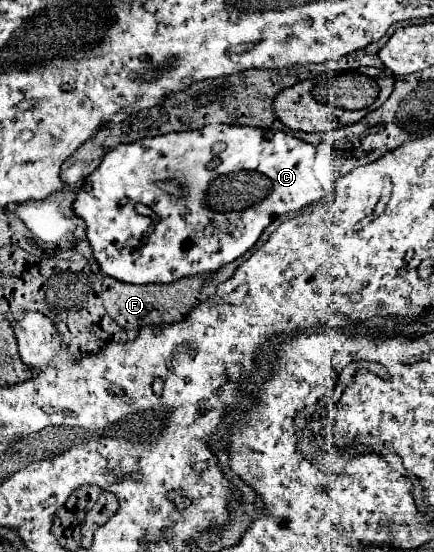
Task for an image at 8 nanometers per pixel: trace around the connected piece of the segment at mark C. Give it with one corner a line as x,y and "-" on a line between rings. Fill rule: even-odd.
205,125
201,129
195,131
183,131
183,133
167,133
167,135
159,135
159,137
145,137
139,139
135,143
125,143
125,145
117,145
115,149
107,151
101,165
91,173
89,177
89,191
81,189
77,193
77,199
73,203
73,213
77,217
81,217
85,221
87,227
87,239
91,243
93,255
101,267
103,273
107,273
113,279
119,279
123,283
171,283
175,279
187,277
187,275
201,275
201,273
209,273
209,271
217,271
223,265
235,261
237,257
241,257
245,251
249,251
257,239
261,237
263,229
281,213
289,213
289,211
299,211
309,203
315,203
317,199
323,197
323,189
319,185
319,181
313,177
313,159
315,159
315,147
289,135
283,131
273,131
273,129
259,129
259,127
241,127
241,125
-
161,181
175,181
175,185
179,185
183,189
181,197
175,197
171,193
167,193
165,189
157,187

